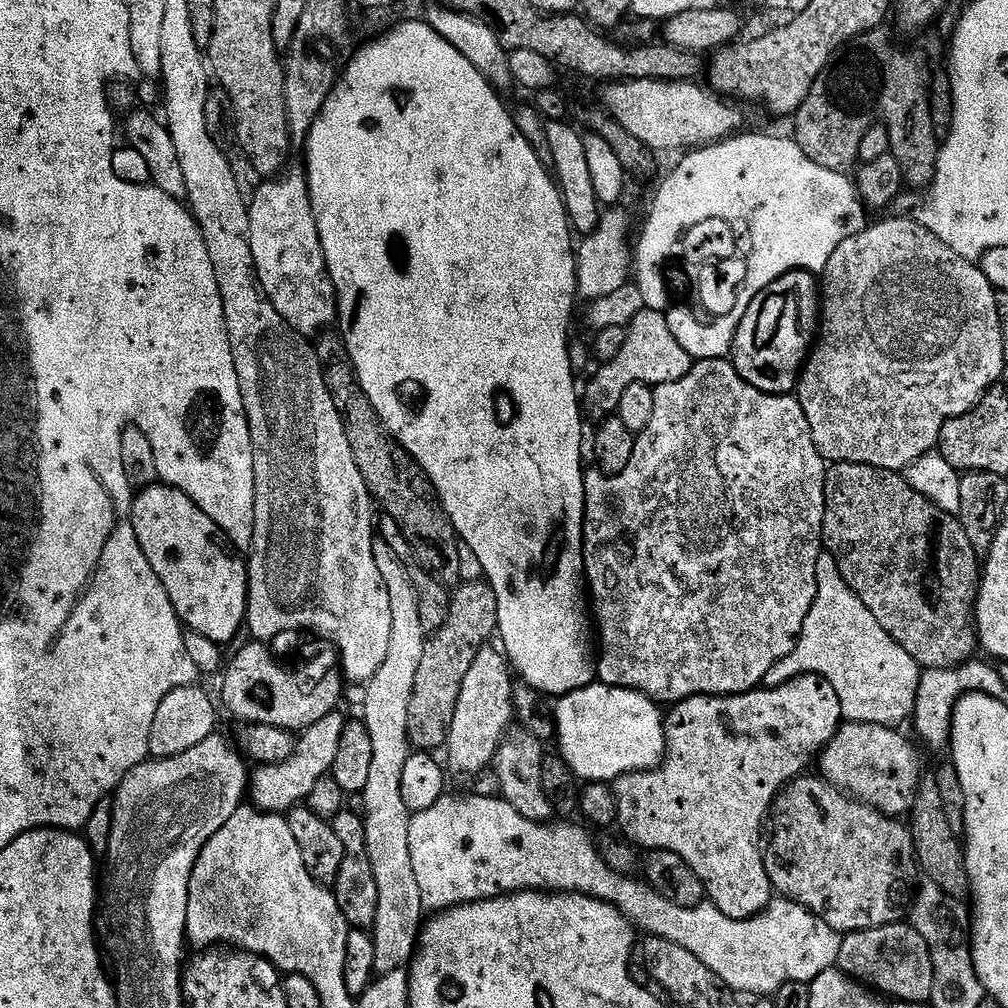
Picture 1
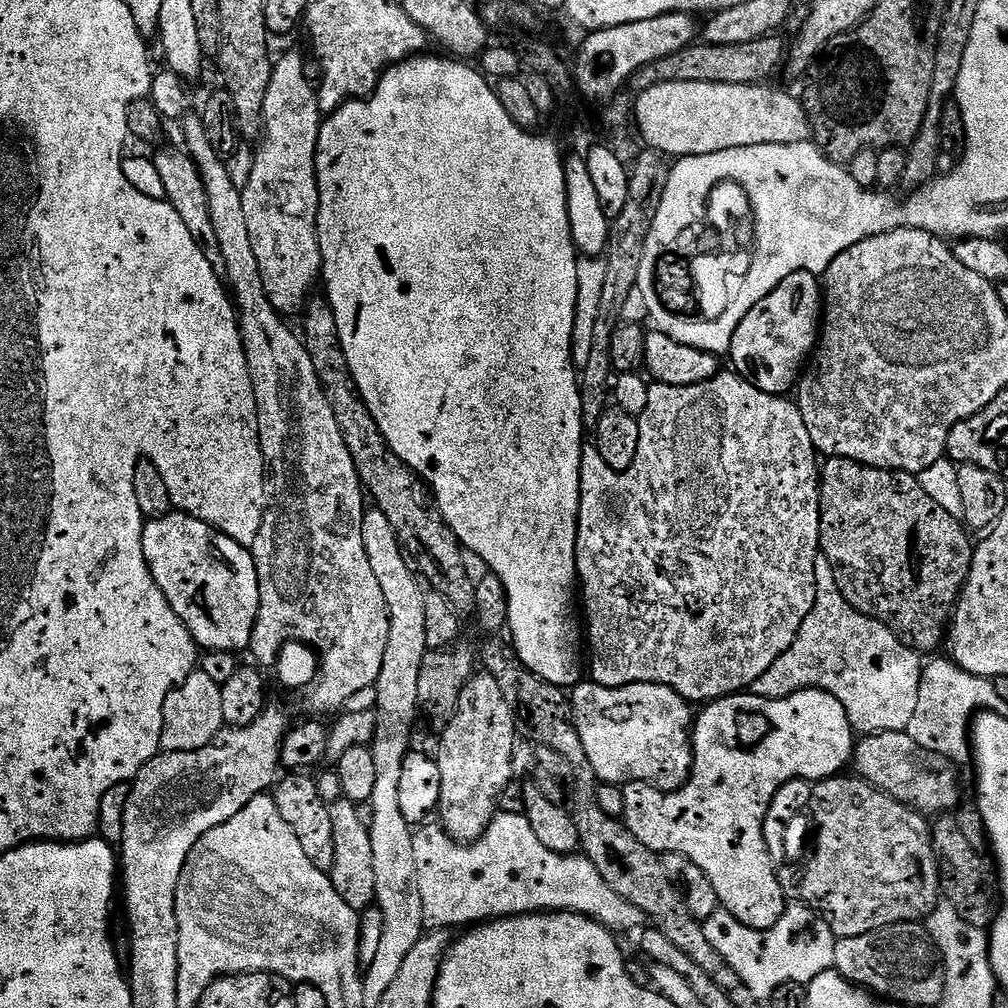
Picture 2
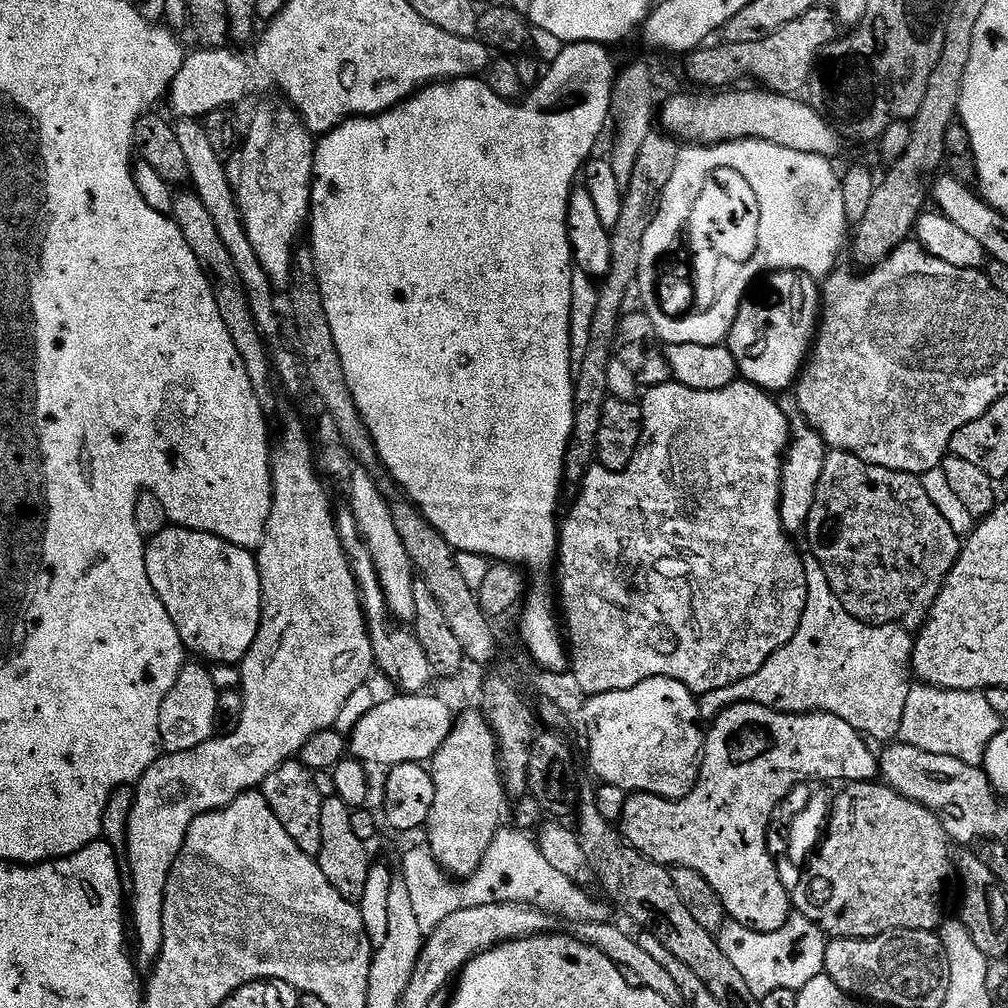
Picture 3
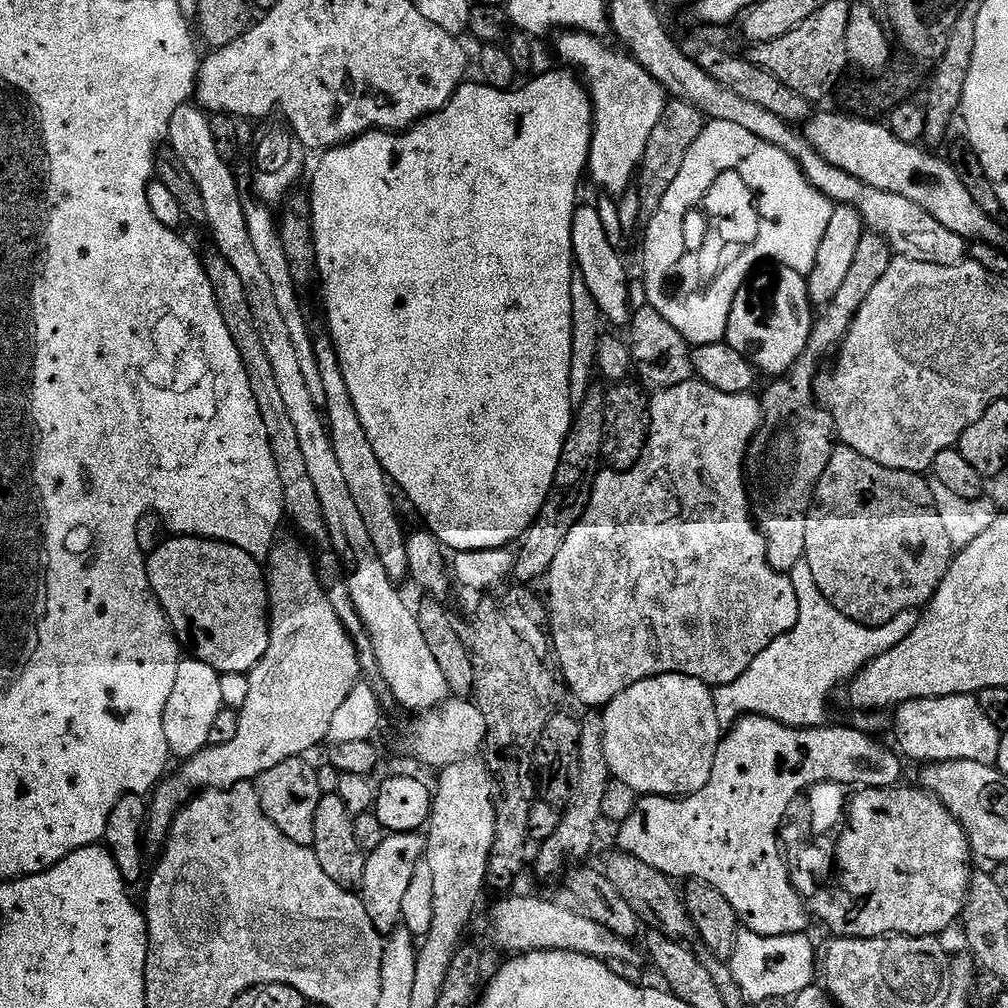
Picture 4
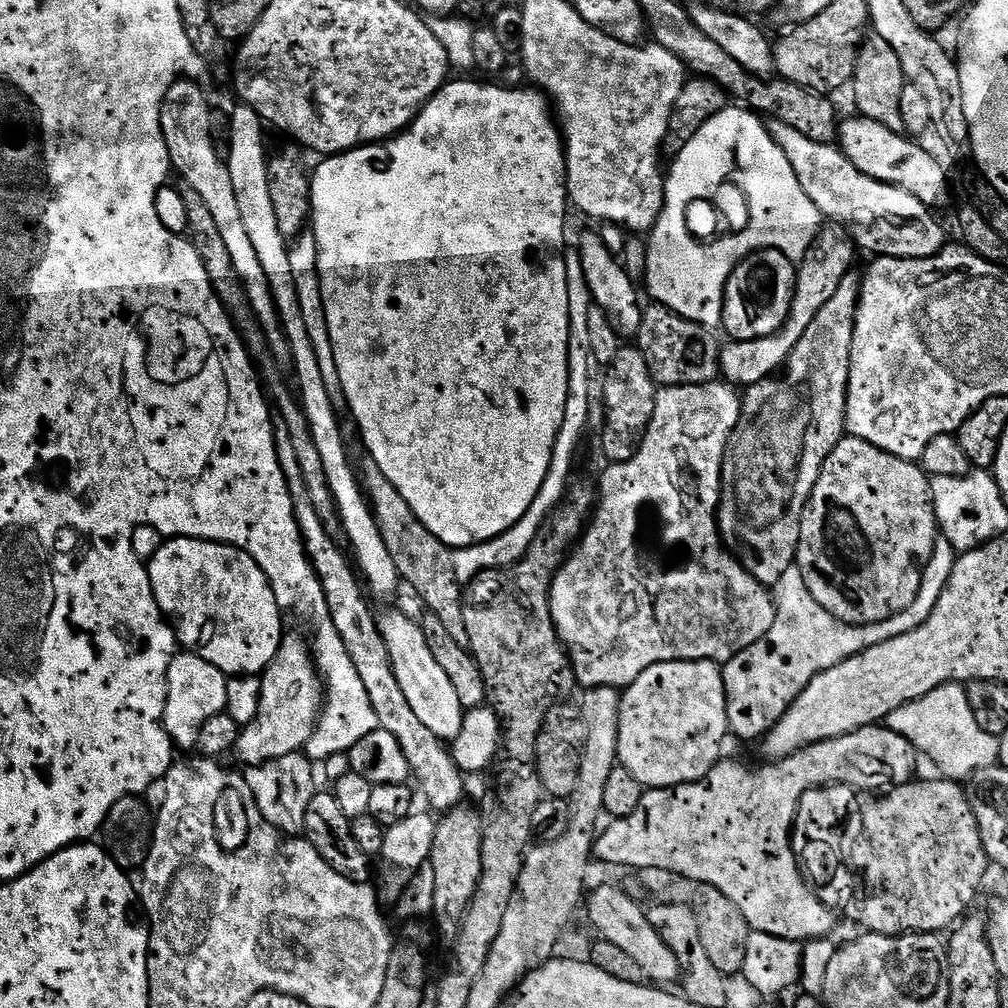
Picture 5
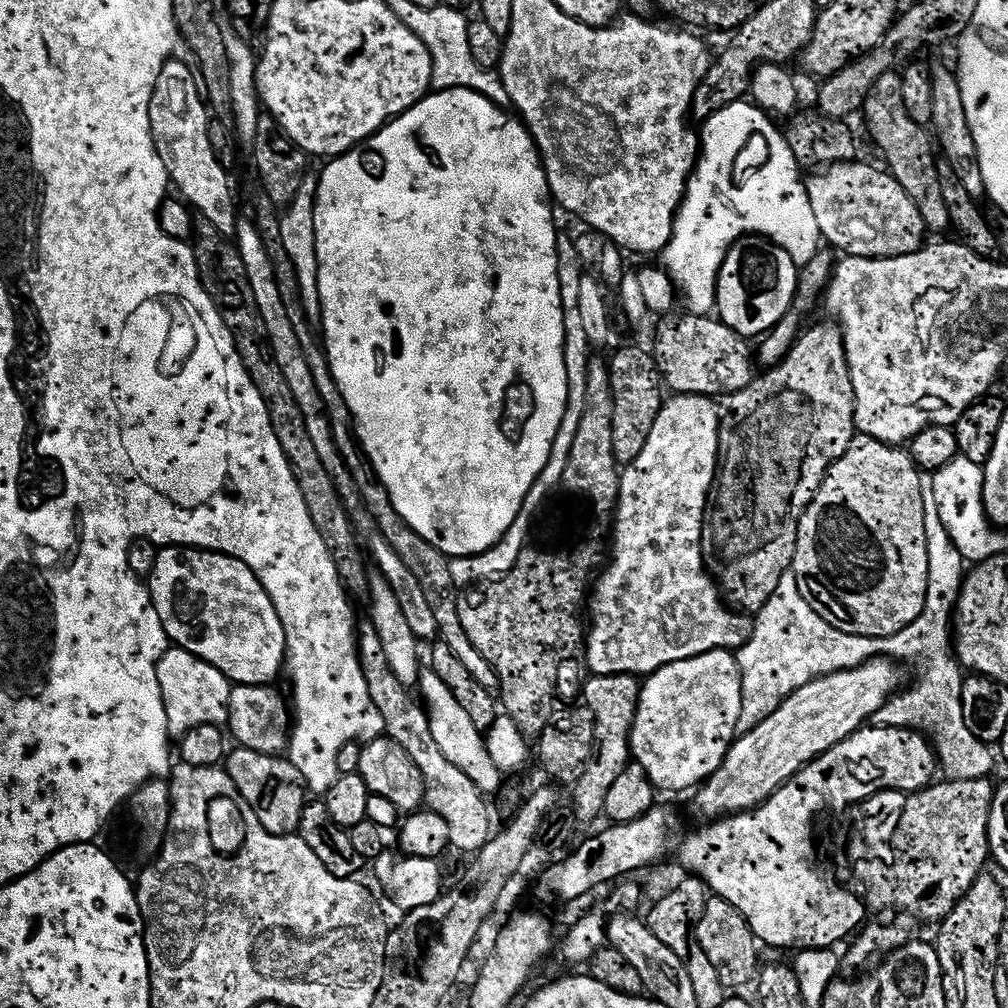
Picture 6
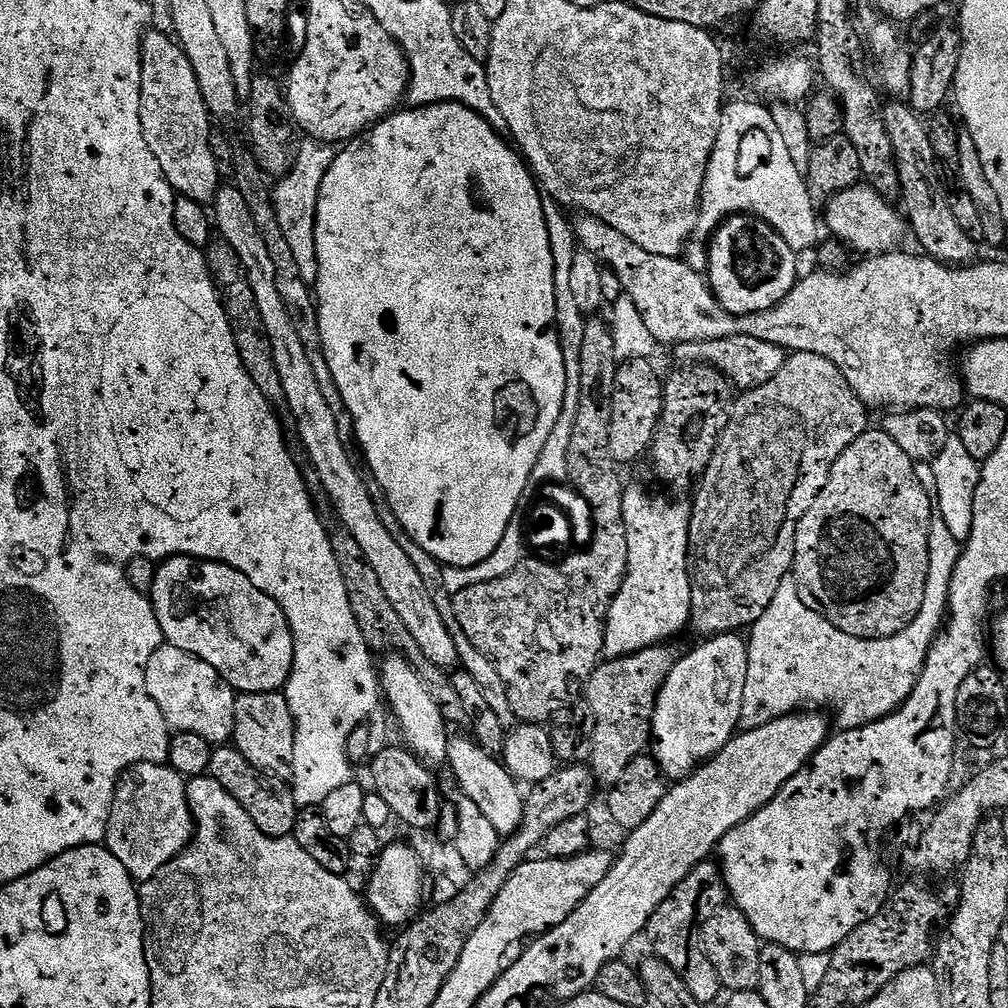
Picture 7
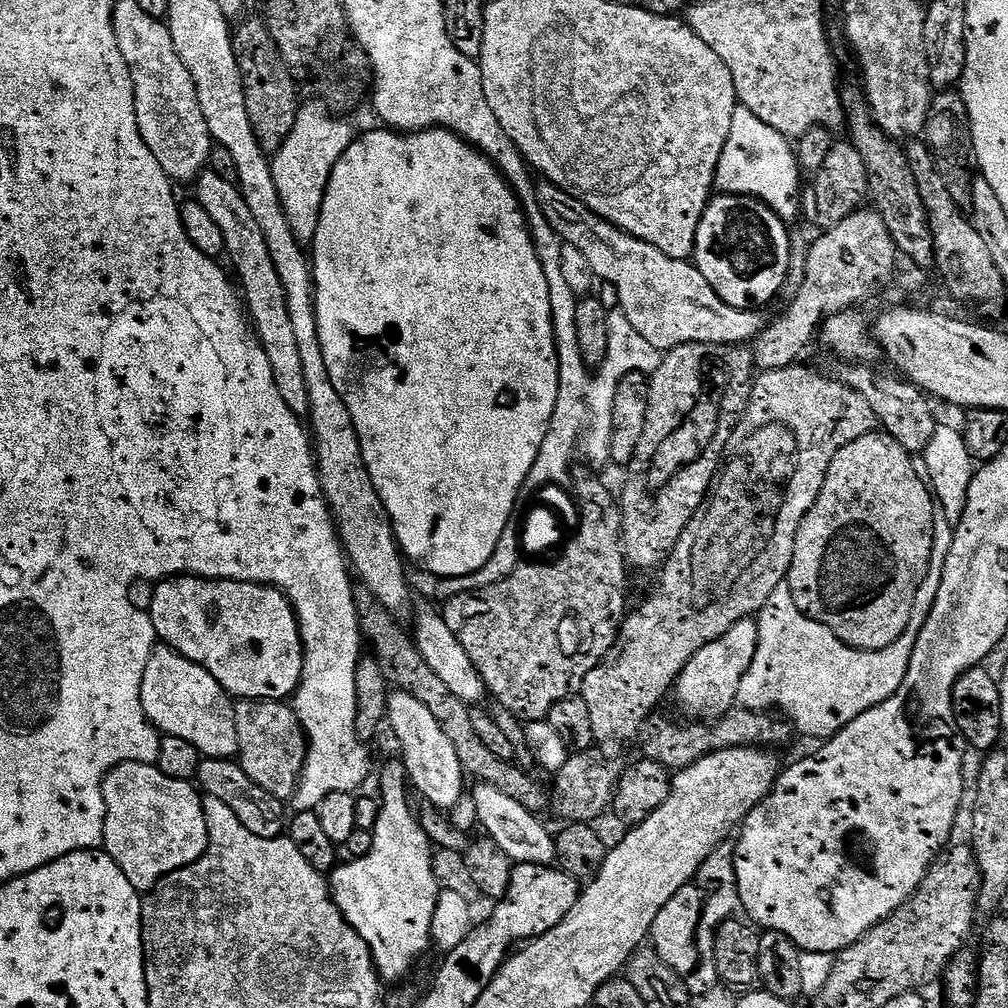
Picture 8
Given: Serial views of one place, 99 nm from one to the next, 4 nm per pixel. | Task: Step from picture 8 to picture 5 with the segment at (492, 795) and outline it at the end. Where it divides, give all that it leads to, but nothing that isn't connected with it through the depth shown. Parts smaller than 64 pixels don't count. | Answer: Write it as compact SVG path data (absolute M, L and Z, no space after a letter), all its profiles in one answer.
M388 612L379 617L380 633L386 642L386 650L390 650L390 662L394 666L394 678L398 678L398 686L402 686L402 694L406 694L406 702L414 709L414 715L426 725L439 740L451 742L462 730L466 710L458 702L458 694L450 677L442 671L442 666L430 654L430 646L426 646L423 627L416 624L404 612Z

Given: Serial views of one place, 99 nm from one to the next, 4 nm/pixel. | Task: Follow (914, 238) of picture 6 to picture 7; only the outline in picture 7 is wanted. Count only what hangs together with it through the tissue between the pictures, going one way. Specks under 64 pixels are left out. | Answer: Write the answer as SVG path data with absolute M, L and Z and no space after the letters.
M861 182L852 188L842 190L831 200L827 201L822 212L822 220L828 223L828 228L833 237L841 244L847 246L853 253L879 254L890 252L901 247L900 239L906 236L906 220L901 209L892 205L891 199L885 198L880 193L869 188L867 183Z

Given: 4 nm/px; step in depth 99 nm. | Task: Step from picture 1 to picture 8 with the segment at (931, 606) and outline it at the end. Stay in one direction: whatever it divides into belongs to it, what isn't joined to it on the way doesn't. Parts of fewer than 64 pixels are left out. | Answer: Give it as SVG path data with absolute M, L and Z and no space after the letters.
M883 430L871 432L842 446L838 450L838 454L834 454L822 490L818 494L814 506L800 524L796 535L794 558L786 581L790 586L790 594L794 594L794 602L798 606L798 610L802 610L810 618L814 618L814 622L822 622L822 626L832 630L843 644L851 648L873 652L882 650L886 646L898 642L898 638L902 638L912 617L914 598L918 598L918 586L922 586L922 578L926 578L926 570L930 566L930 554L934 546L934 514L938 510L938 505L932 495L931 487L926 483L925 477L921 475L918 468L918 473L916 473L912 460L913 457L910 453L902 446L898 446L898 442L894 442L894 438L890 438Z

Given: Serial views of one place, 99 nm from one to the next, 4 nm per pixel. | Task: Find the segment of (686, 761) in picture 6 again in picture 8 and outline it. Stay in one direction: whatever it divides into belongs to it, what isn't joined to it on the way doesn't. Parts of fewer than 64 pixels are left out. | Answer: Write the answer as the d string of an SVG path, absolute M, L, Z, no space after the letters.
M749 618L730 626L720 640L710 642L690 658L690 662L676 679L674 696L689 712L692 718L719 718L731 712L736 704L738 686L750 670L750 662L754 662L754 654L758 650L758 623Z

